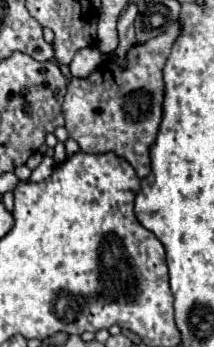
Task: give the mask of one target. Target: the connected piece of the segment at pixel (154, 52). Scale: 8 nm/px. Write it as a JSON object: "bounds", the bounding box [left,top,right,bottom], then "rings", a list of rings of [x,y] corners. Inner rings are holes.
{"bounds":[62,20,182,178],"rings":[[[174,20],[160,36],[150,38],[144,44],[134,44],[126,54],[124,68],[120,68],[112,58],[106,58],[90,76],[70,80],[62,112],[70,138],[74,138],[84,152],[100,154],[112,150],[134,166],[138,178],[150,174],[150,146],[156,140],[164,114],[164,80],[160,72],[180,34],[182,24],[180,20]]]}

